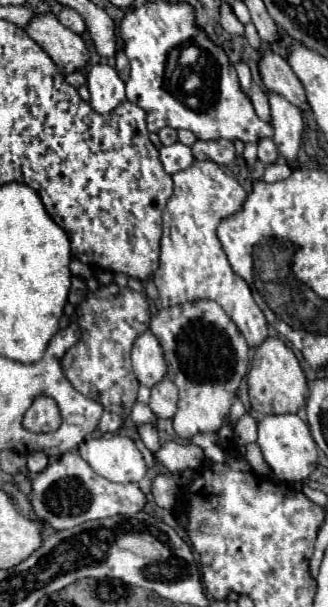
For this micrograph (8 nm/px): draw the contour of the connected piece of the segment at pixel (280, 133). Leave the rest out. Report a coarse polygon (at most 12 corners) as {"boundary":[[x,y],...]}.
{"boundary":[[269,93],[273,141],[289,163],[297,159],[301,111]]}

